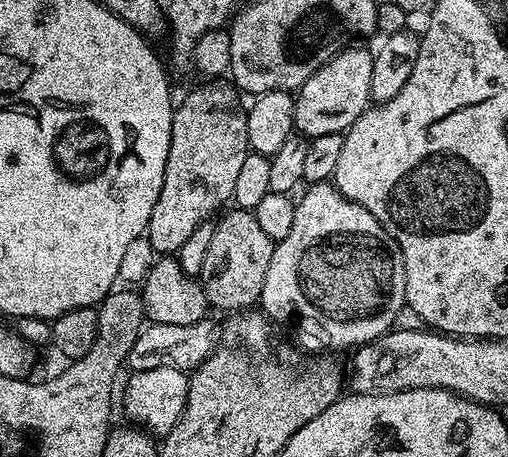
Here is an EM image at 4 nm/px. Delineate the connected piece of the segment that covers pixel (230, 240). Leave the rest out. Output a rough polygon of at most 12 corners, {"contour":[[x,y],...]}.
{"contour":[[250,210],[215,224],[199,280],[214,310],[261,300],[275,243]]}

